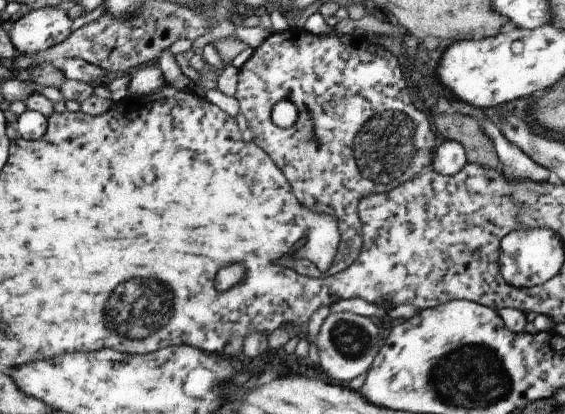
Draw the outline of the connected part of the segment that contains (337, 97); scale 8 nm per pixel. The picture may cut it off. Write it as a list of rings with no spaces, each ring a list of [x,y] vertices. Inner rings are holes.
[[[291,28],[281,33],[270,34],[264,39],[264,41],[256,47],[246,63],[239,68],[238,79],[237,90],[234,96],[240,103],[240,113],[247,119],[248,129],[250,129],[254,135],[253,142],[257,146],[260,146],[271,157],[278,169],[282,170],[283,175],[286,176],[286,179],[290,182],[296,199],[298,199],[306,209],[317,214],[332,216],[337,221],[339,237],[341,238],[341,243],[344,243],[344,245],[338,243],[338,253],[336,253],[336,257],[334,257],[334,261],[332,261],[332,265],[330,265],[330,269],[328,269],[326,273],[328,273],[328,275],[334,275],[334,273],[338,273],[338,271],[350,267],[350,265],[354,263],[354,259],[358,259],[360,249],[363,247],[363,225],[359,220],[357,212],[358,202],[363,197],[372,193],[387,192],[408,180],[414,180],[416,176],[422,173],[424,167],[431,165],[433,155],[435,154],[435,129],[431,127],[430,122],[428,122],[427,112],[419,111],[408,95],[408,83],[406,83],[405,75],[402,73],[400,59],[390,50],[386,49],[386,47],[382,47],[382,45],[378,44],[371,44],[367,39],[358,38],[352,34],[340,35],[330,33],[328,35],[314,35],[313,33],[307,32],[304,28]],[[281,99],[292,101],[298,108],[298,121],[288,129],[278,127],[271,120],[272,106]]]

